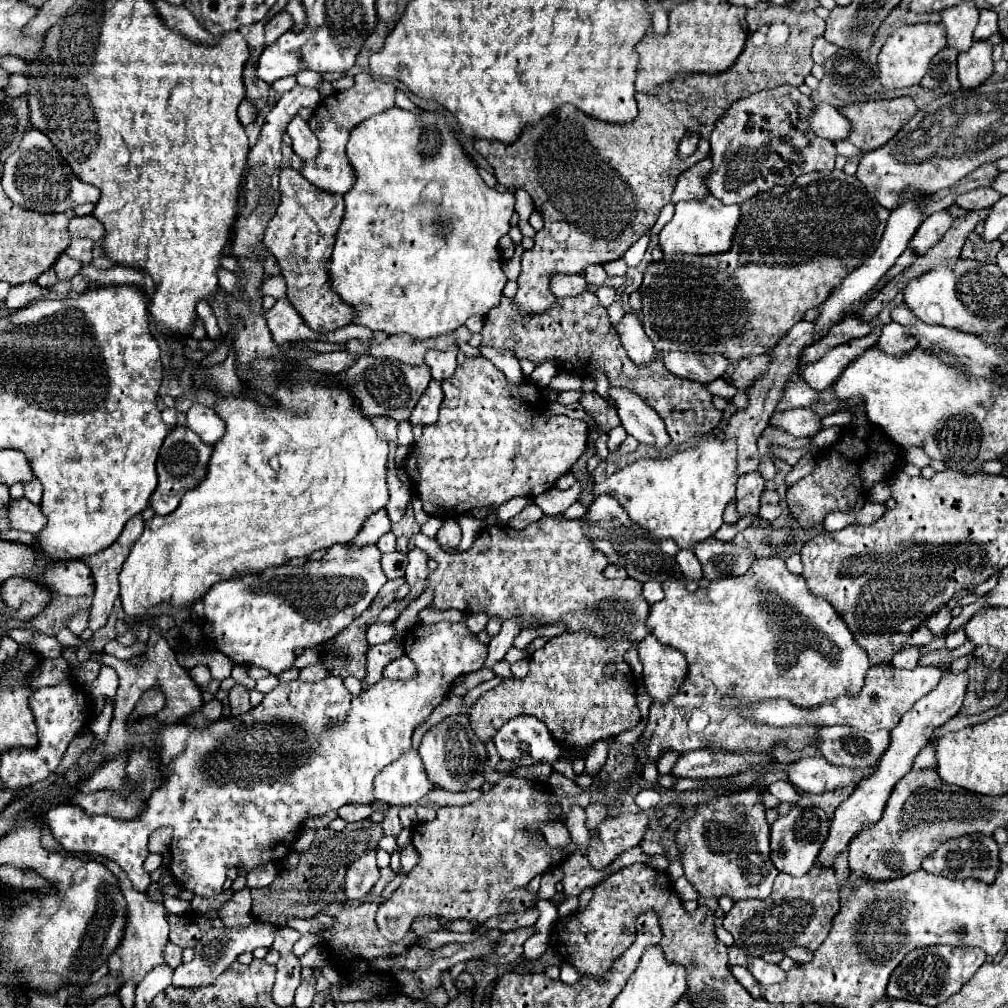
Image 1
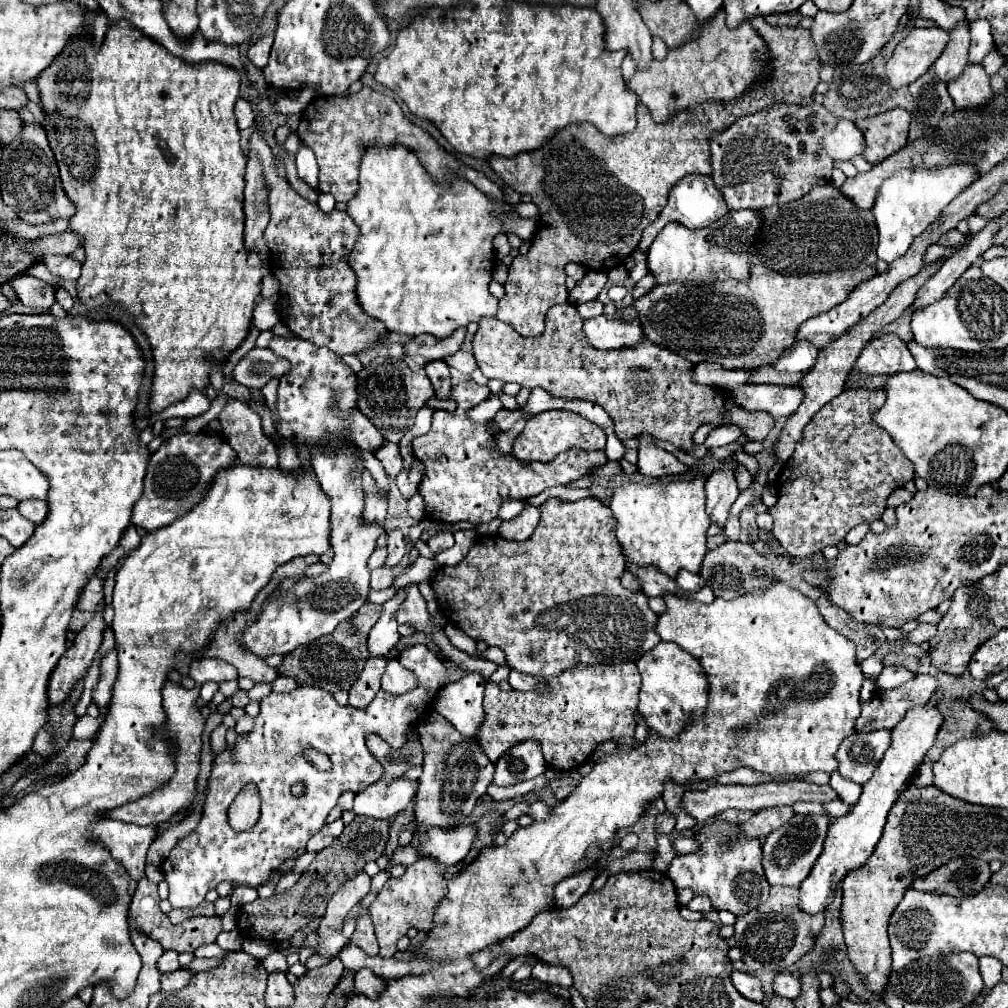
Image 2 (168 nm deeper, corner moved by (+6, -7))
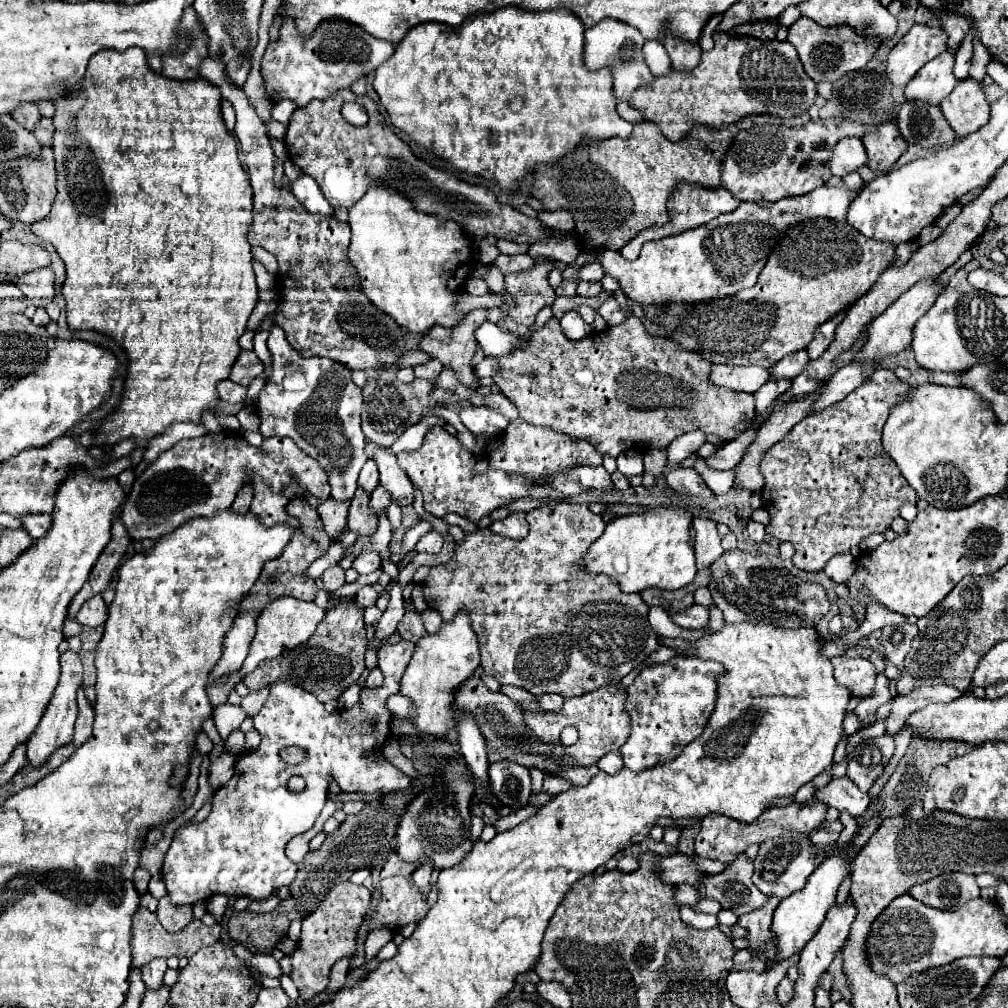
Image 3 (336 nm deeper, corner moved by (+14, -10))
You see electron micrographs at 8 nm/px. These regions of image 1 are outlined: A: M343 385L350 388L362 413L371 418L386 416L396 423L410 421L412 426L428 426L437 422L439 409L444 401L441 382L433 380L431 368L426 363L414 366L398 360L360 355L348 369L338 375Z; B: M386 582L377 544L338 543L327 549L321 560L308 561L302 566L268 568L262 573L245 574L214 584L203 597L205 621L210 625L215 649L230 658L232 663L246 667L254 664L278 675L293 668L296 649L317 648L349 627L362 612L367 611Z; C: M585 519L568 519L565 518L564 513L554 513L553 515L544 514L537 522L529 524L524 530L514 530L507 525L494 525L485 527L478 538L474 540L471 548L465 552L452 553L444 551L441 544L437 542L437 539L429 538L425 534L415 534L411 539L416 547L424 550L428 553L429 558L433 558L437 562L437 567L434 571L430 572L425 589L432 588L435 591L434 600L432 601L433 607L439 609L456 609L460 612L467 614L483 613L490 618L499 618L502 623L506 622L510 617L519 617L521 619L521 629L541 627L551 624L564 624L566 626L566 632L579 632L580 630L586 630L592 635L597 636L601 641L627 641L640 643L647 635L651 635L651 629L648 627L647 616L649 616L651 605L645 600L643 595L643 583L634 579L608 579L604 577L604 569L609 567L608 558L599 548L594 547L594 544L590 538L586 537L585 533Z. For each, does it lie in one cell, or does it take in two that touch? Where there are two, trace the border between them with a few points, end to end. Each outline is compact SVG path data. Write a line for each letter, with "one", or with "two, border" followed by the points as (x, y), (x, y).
A: two, border (432, 378), (413, 407), (409, 420)
B: one
C: one

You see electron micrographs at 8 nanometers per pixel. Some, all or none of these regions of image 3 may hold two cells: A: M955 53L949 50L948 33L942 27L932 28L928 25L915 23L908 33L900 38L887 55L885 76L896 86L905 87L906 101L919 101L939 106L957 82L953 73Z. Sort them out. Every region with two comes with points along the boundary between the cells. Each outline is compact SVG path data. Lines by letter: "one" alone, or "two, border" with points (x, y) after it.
A: two, border (948, 50), (946, 49), (930, 59), (905, 86)

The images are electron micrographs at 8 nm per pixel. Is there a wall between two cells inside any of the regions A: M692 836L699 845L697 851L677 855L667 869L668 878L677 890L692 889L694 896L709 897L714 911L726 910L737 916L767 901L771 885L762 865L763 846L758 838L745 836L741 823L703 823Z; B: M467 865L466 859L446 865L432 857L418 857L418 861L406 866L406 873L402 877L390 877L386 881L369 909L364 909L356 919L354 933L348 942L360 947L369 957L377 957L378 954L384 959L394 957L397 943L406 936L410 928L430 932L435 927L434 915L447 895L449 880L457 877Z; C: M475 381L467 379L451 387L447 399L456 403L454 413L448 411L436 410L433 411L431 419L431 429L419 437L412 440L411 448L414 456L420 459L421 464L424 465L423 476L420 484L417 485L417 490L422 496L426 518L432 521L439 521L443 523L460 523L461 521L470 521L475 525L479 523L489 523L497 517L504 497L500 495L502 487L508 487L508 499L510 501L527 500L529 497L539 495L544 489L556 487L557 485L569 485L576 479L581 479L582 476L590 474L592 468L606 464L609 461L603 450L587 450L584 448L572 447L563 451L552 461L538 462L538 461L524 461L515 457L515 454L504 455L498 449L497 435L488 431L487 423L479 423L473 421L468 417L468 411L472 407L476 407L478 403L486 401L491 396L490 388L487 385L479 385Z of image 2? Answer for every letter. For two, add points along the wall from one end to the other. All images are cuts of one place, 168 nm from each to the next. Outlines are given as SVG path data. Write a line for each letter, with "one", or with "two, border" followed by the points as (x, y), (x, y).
A: one
B: two, border (369, 909), (374, 931), (379, 953)
C: one

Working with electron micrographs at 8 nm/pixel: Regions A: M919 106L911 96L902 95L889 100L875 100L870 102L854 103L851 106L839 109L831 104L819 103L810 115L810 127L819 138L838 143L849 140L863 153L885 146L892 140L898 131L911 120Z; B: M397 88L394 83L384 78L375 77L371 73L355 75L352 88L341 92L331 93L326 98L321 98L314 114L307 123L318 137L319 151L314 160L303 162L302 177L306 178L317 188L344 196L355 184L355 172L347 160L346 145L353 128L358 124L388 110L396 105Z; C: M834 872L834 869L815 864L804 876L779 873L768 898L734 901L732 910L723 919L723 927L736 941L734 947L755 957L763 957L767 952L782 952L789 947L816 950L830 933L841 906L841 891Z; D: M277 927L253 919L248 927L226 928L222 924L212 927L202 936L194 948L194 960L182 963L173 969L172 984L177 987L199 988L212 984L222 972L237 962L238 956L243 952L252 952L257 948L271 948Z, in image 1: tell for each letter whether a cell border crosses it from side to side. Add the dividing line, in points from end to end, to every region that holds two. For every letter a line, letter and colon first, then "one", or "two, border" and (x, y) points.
A: two, border (840, 109), (839, 111), (852, 126), (849, 139)
B: one
C: one
D: one

